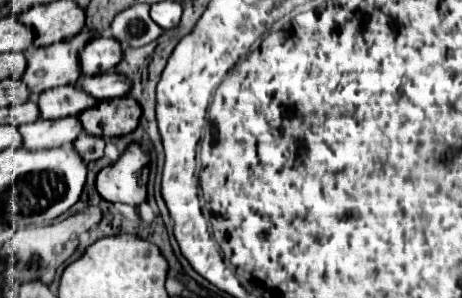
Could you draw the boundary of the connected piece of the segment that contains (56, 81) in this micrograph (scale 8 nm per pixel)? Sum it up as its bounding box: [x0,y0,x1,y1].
[24,30,96,100]

